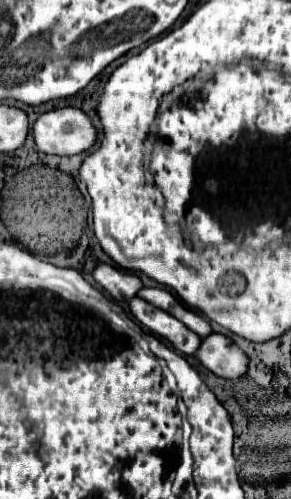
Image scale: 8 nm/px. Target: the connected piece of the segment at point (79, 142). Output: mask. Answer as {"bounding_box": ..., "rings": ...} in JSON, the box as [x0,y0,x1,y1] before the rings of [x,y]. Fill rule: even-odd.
{"bounding_box":[33,108,97,156],"rings":[[[59,108],[41,114],[33,124],[33,140],[39,152],[73,156],[89,150],[97,138],[91,120],[75,108]]]}

